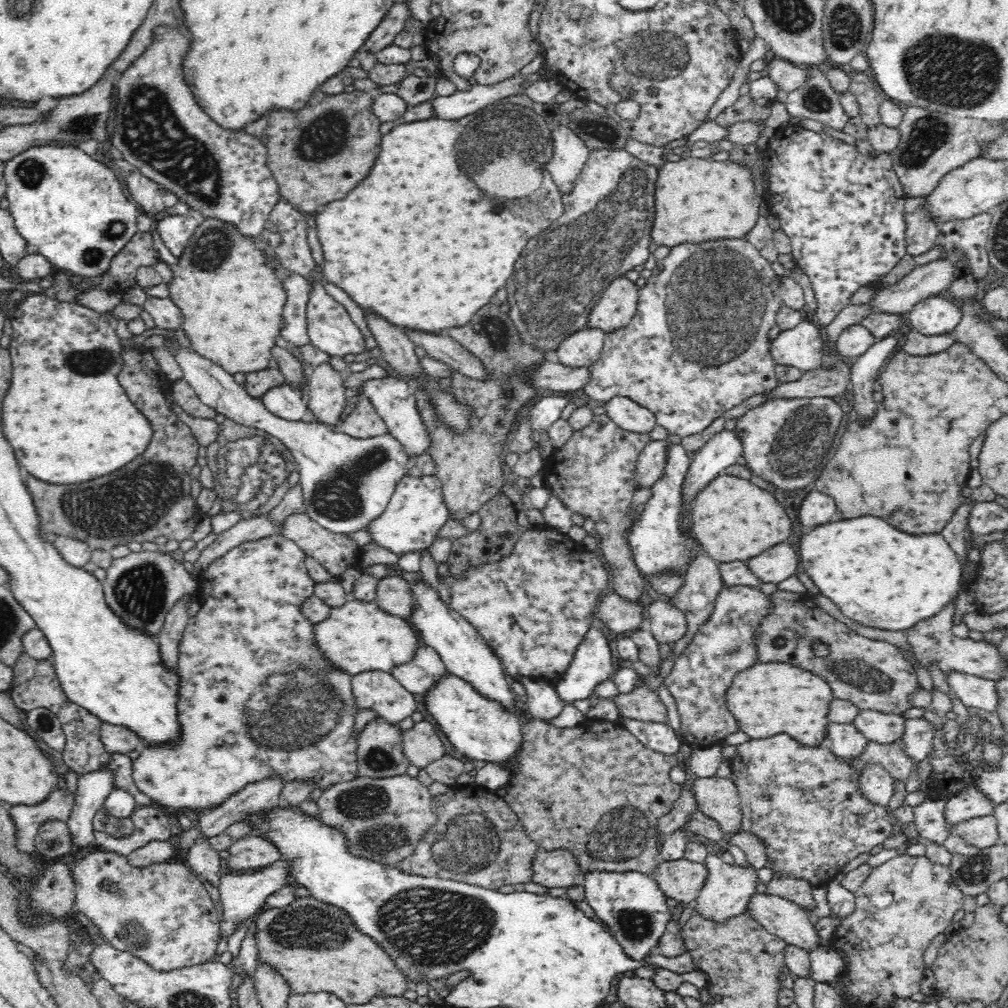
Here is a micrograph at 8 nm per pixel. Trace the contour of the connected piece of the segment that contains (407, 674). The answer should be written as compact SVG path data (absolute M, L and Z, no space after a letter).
M428 645L420 646L412 662L392 668L391 673L405 686L406 691L424 695L450 674L440 653Z

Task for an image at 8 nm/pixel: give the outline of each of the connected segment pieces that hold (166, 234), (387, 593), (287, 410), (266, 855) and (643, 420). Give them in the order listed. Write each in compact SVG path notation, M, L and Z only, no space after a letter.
M169 215L163 220L155 220L156 232L168 252L177 259L182 257L184 249L193 236L198 222L187 215Z
M402 576L380 579L375 600L388 613L405 618L409 618L418 608L418 599L414 597L414 583Z
M289 384L272 388L260 399L272 414L286 420L302 420L308 409L301 394Z
M255 833L234 840L228 850L227 866L238 872L248 872L282 859L280 847L274 841Z
M614 396L604 408L616 425L632 432L650 432L657 424L652 411L627 396Z

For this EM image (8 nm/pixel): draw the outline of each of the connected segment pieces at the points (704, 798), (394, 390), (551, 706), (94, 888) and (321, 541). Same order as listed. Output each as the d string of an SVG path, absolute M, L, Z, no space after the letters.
M715 774L696 777L693 789L700 812L716 820L725 833L739 832L742 810L737 786L731 778L720 778Z
M388 372L386 377L368 380L362 389L357 391L359 396L370 397L376 411L384 419L389 435L401 446L405 458L416 458L416 456L428 453L432 446L432 437L430 437L430 431L420 415L420 409L418 409L417 400L412 393L413 386L410 382L396 378Z
M516 678L515 681L524 685L528 700L528 710L534 719L556 722L562 715L565 701L561 698L553 684L532 681L532 678Z
M98 850L78 860L72 869L75 885L73 906L92 920L92 924L108 940L107 943L116 950L130 953L134 959L145 962L154 972L170 972L216 959L216 950L221 939L220 908L187 864L168 860L149 865L134 865L127 855Z
M307 512L293 513L285 518L282 533L293 540L305 553L318 559L318 562L337 579L347 568L357 568L361 560L362 545L352 536L335 533L318 524Z

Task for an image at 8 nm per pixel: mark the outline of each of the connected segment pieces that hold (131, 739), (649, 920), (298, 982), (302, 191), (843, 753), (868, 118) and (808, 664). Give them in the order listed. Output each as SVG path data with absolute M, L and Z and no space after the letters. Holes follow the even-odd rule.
M101 722L101 742L108 754L128 754L131 751L141 751L145 740L132 727L120 724Z
M590 869L584 872L584 890L584 906L598 922L616 935L629 956L641 959L656 950L657 940L672 913L666 904L667 896L655 878L638 871Z
M314 896L301 897L282 908L264 907L255 916L256 942L259 960L272 962L286 977L290 990L296 993L329 992L351 1004L366 1004L373 996L402 996L413 988L404 970L394 964L394 958L372 936L352 924L352 916L342 908Z
M359 88L336 95L317 89L301 110L269 113L262 143L283 201L312 216L319 206L340 200L370 174L383 136L382 122L373 111L374 95Z
M831 723L828 725L828 733L827 743L838 757L844 760L854 760L865 754L869 741L852 723Z
M849 71L851 79L849 92L855 94L860 102L860 115L866 126L874 127L881 123L880 94L877 85L868 78L864 71Z
M778 589L770 597L774 601L774 610L762 620L758 628L758 638L756 638L758 662L790 661L802 668L810 669L811 672L829 682L835 698L856 704L860 711L867 709L900 714L913 708L913 696L922 689L917 680L917 672L908 656L904 655L903 649L886 640L873 640L859 635L844 623L827 615L826 608L822 608L822 604L818 604L818 600L807 592L788 592L788 590ZM816 636L829 644L830 654L826 658L818 658L809 650L809 642Z

